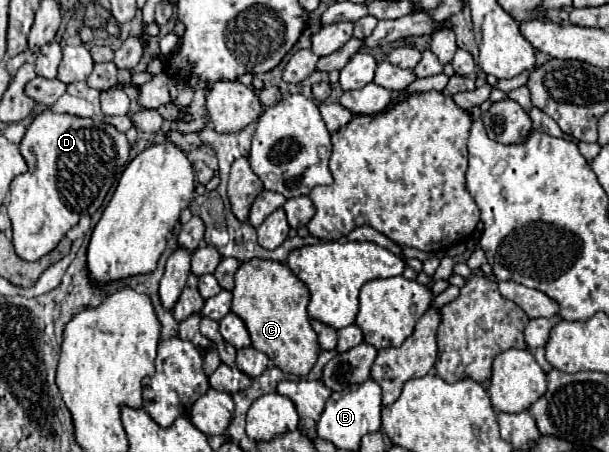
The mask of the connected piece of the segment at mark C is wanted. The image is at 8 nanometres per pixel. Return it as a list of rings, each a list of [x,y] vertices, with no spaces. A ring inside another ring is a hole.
[[[253,258],[253,262],[243,262],[235,274],[231,310],[247,326],[253,348],[265,352],[277,368],[295,376],[307,376],[319,356],[319,342],[309,324],[307,304],[309,292],[305,284],[281,262]]]

